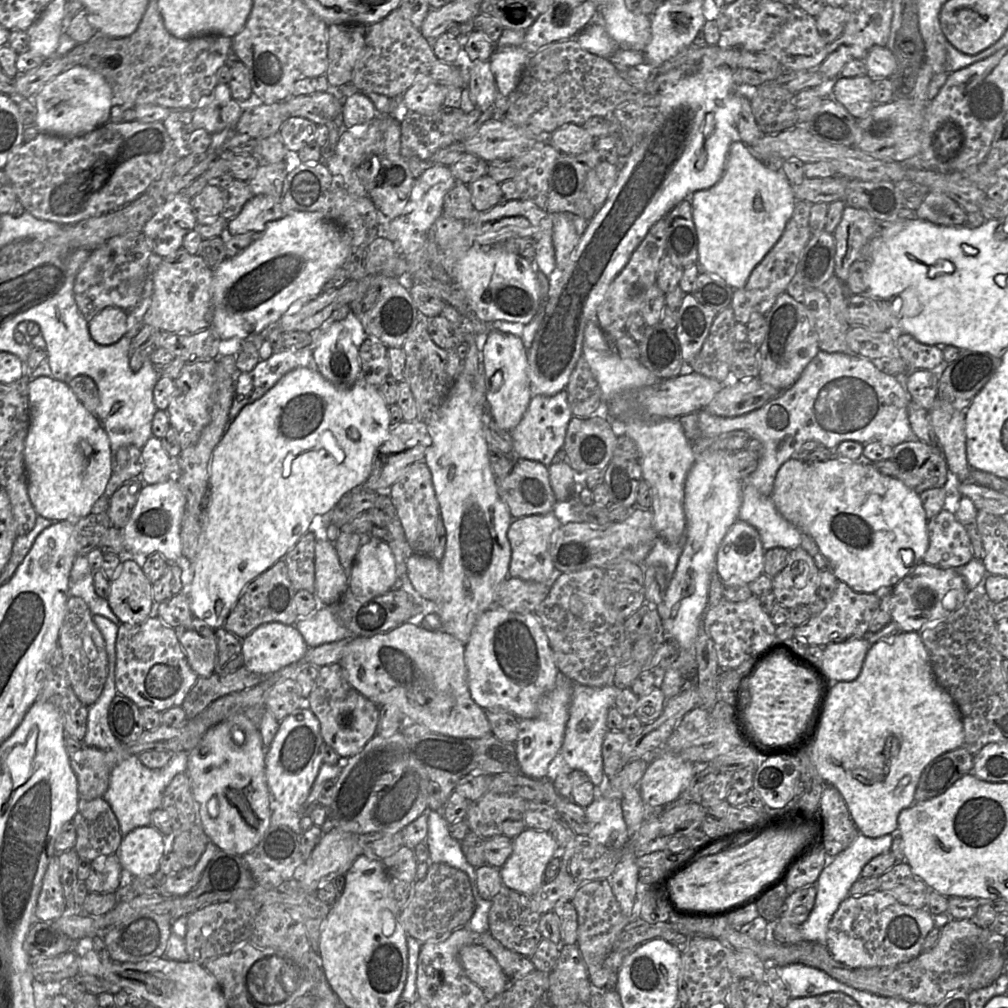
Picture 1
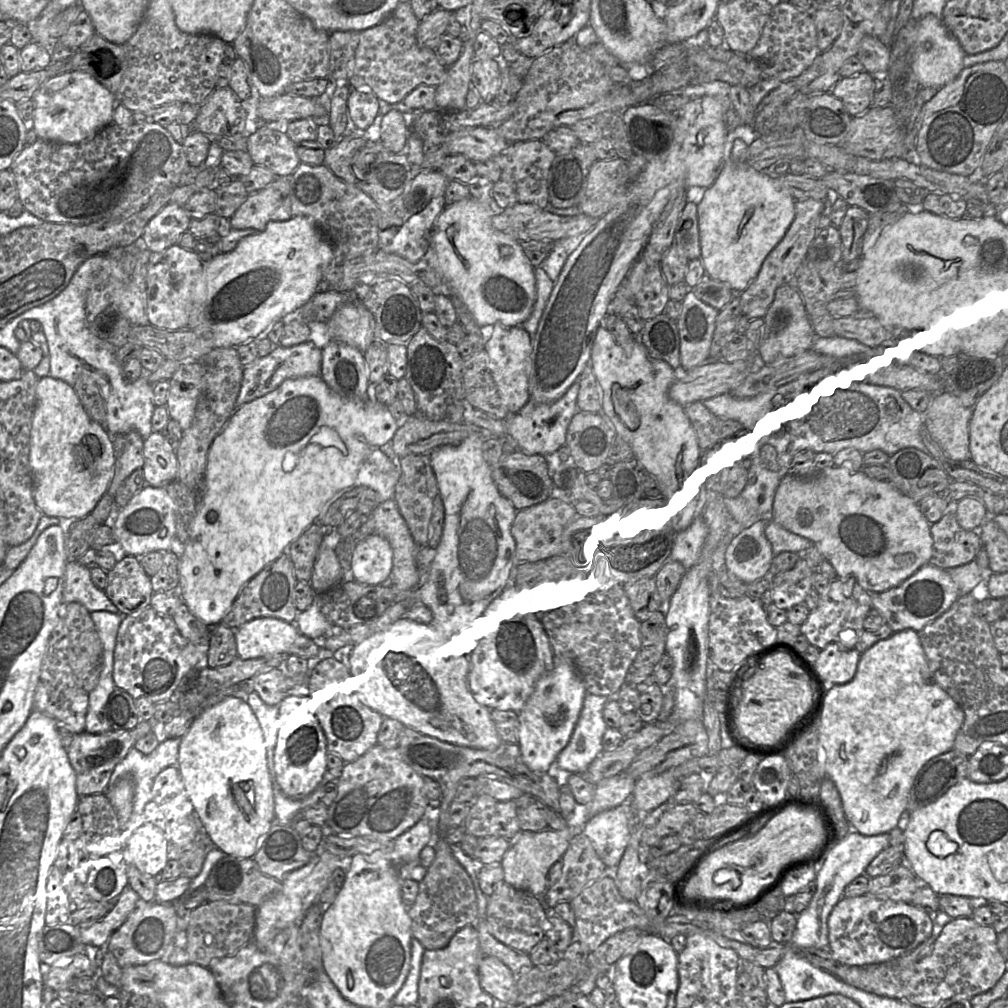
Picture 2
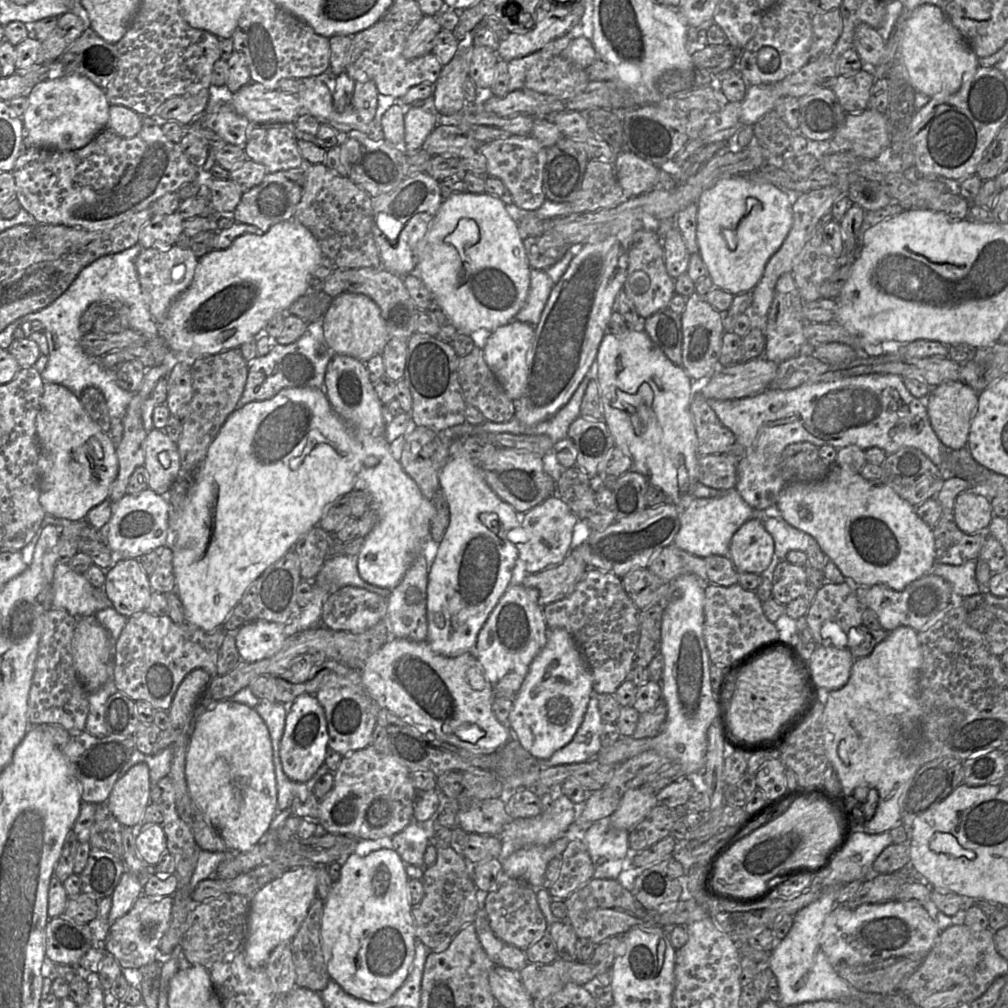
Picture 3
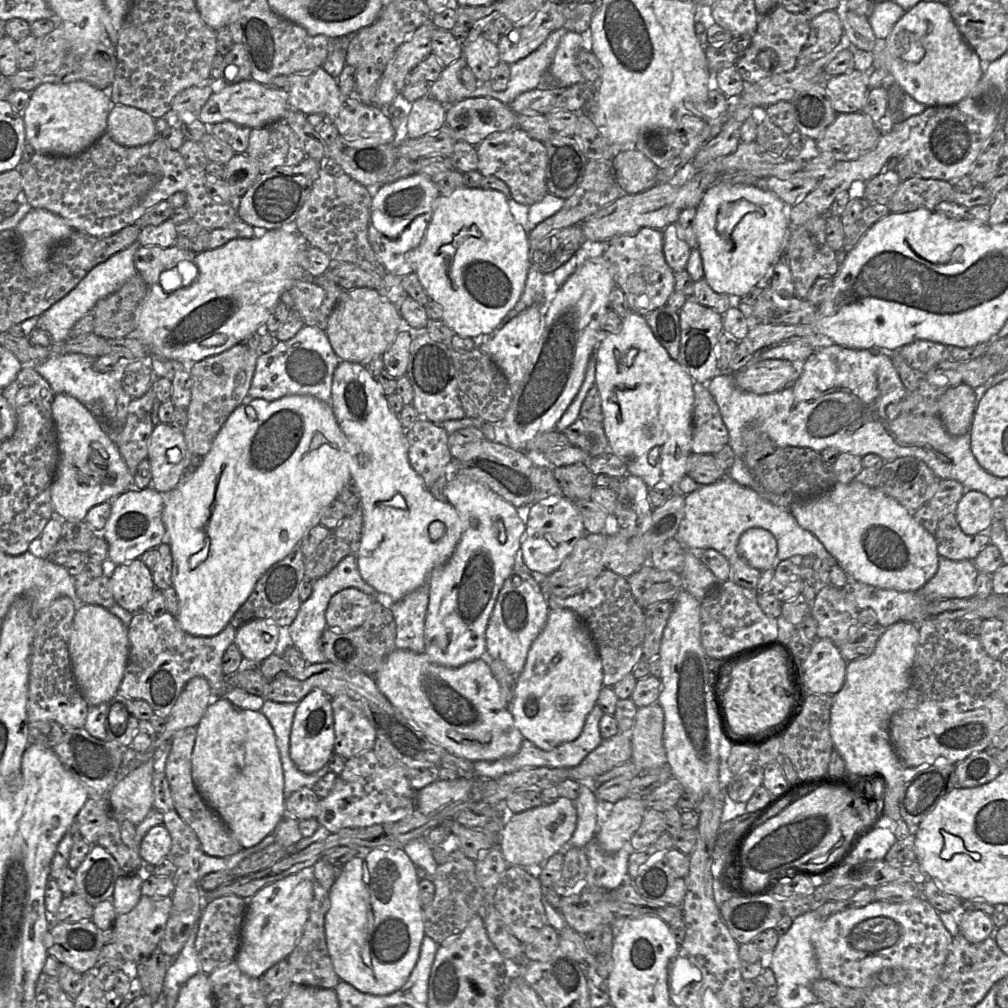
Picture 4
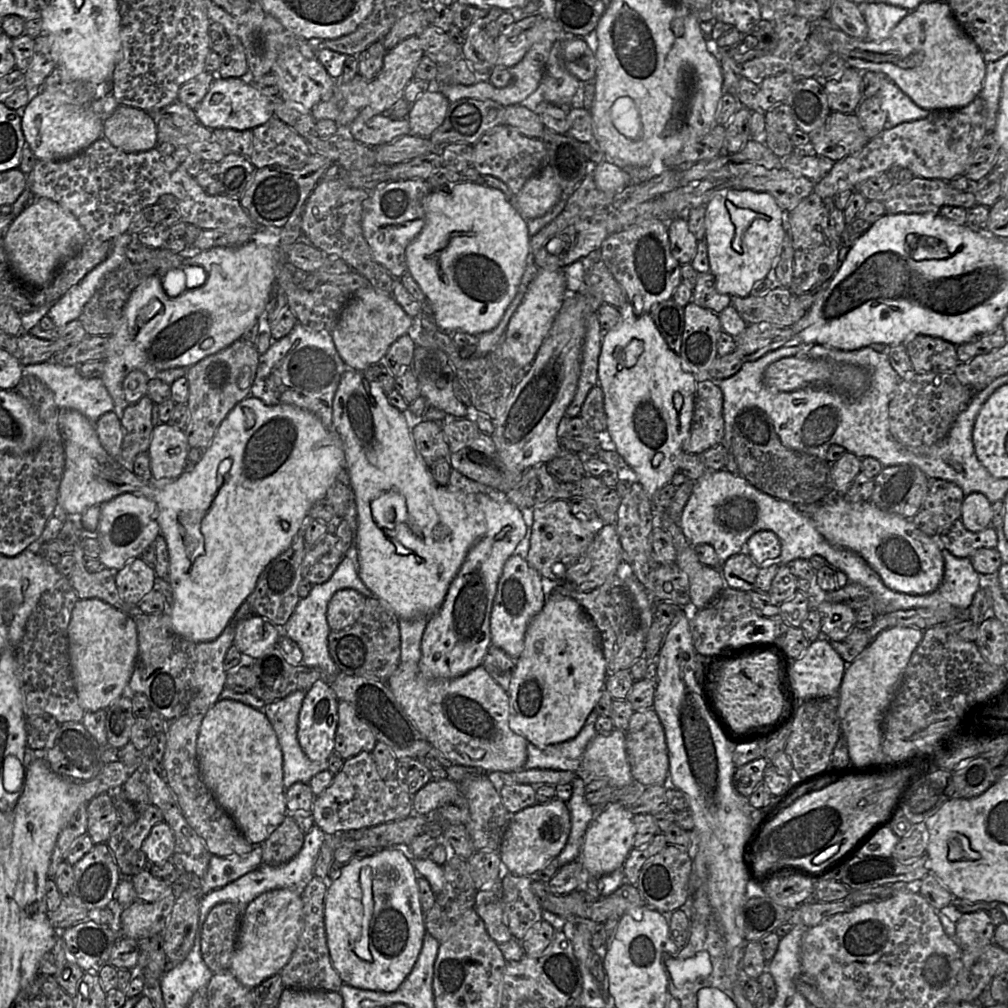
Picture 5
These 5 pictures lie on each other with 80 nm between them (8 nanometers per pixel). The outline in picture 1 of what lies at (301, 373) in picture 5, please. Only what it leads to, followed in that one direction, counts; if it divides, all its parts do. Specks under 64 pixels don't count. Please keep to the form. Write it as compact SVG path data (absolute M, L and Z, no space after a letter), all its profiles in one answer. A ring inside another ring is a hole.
M313 346L283 349L273 353L266 360L260 360L250 372L241 372L237 379L226 428L245 405L261 398L285 374L298 367L313 367Z

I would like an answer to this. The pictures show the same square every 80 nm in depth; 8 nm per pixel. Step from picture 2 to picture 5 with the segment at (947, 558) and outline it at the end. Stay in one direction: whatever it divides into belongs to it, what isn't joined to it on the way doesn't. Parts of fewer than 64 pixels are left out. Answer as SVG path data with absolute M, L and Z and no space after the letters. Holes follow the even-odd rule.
M956 520L947 529L937 533L936 540L954 556L970 558L980 548L996 548L997 533L992 526L980 532L970 532L961 520Z

